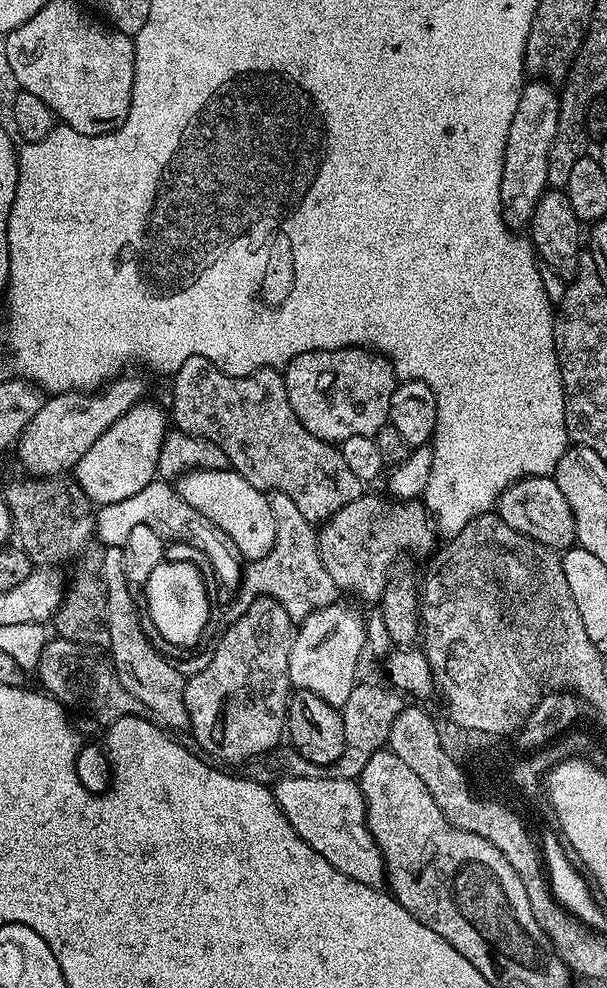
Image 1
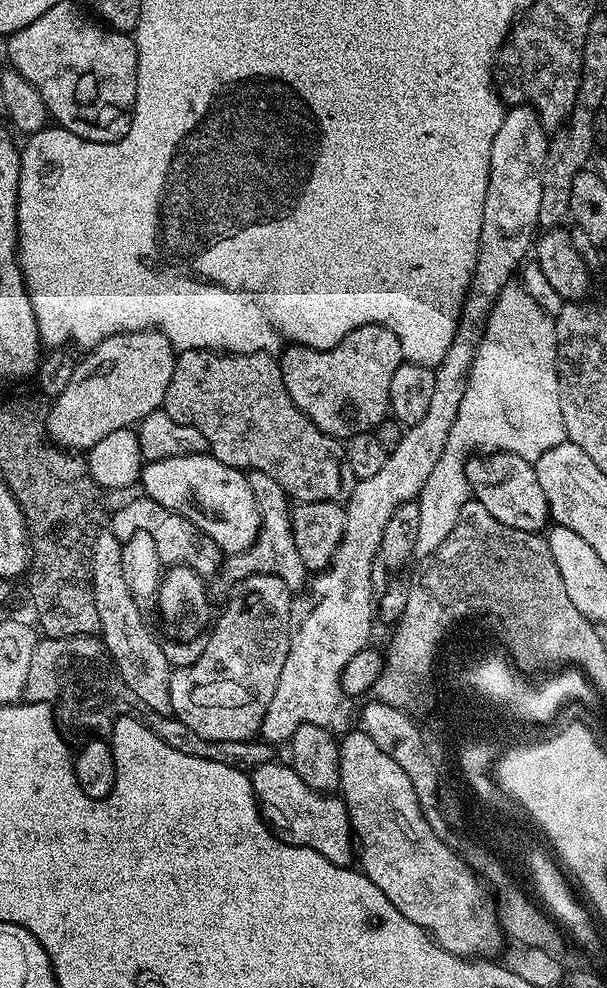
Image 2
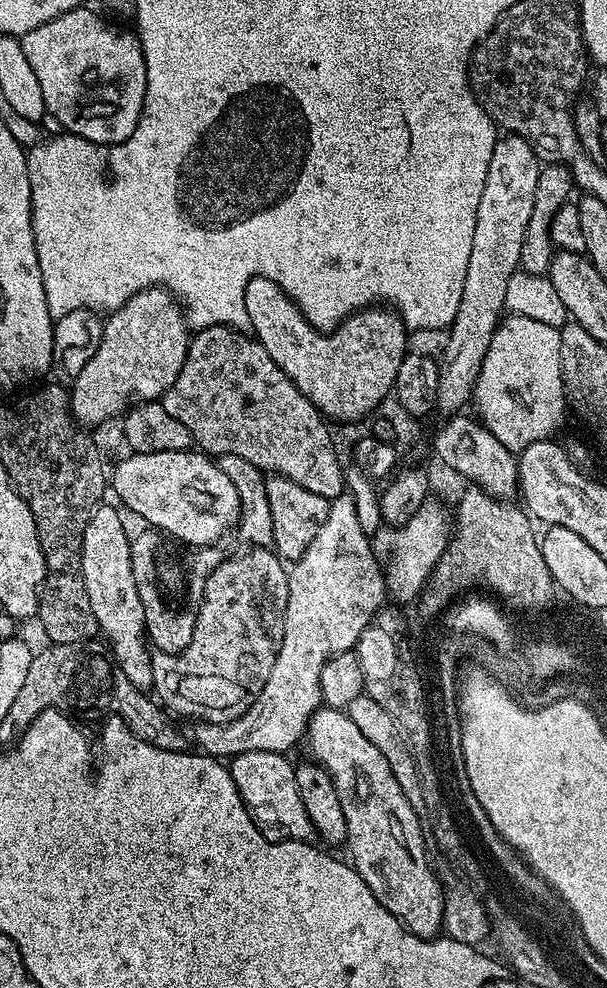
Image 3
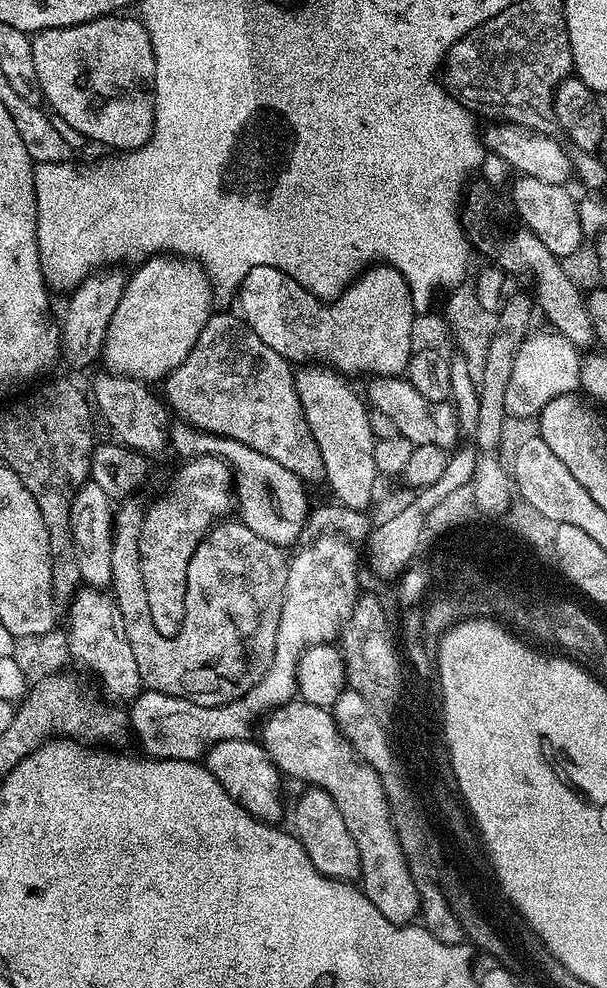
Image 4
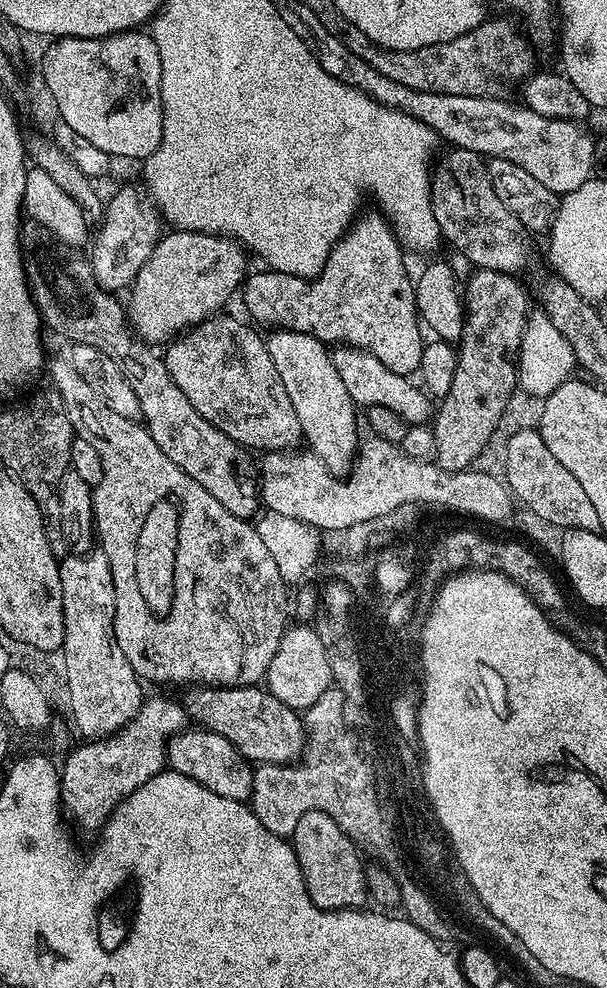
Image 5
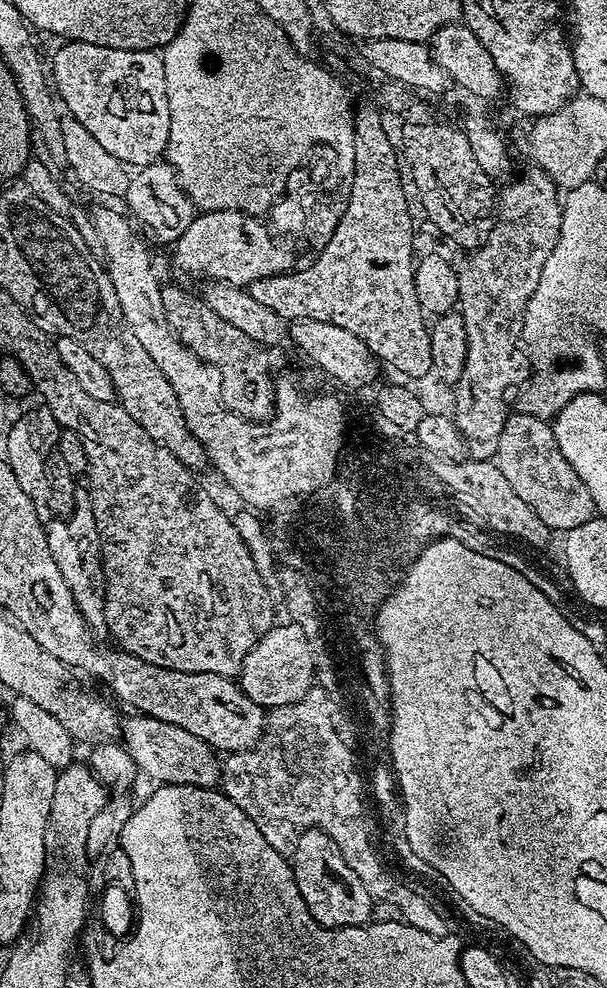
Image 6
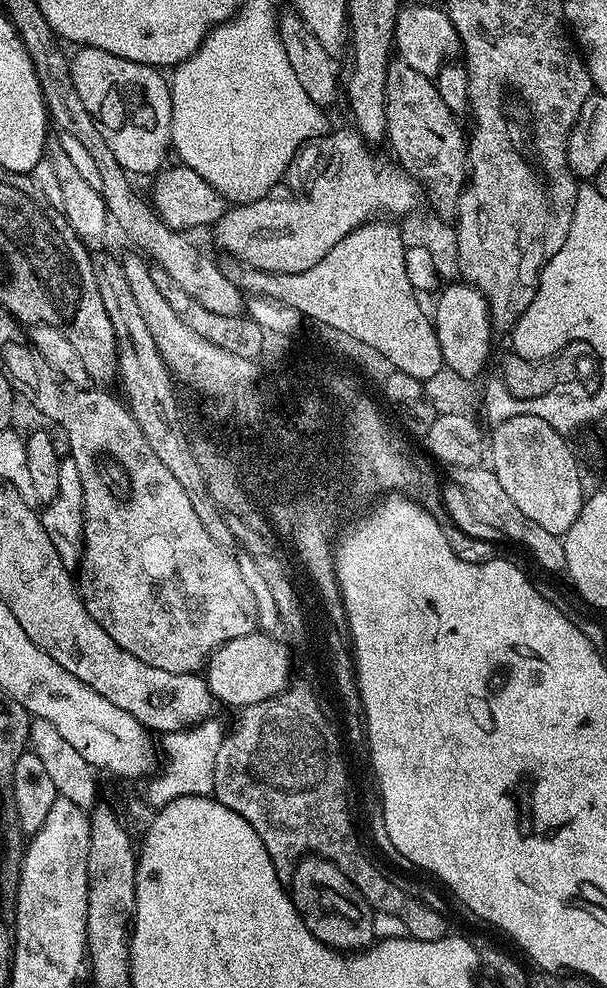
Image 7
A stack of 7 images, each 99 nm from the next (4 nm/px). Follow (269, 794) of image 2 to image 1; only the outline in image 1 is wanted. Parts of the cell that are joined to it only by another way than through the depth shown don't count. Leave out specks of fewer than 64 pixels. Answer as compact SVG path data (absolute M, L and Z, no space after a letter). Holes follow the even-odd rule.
M337 776L318 778L286 778L274 785L278 806L286 814L290 826L318 854L330 862L346 878L362 882L371 888L380 888L385 883L384 859L364 815L366 806L356 780L343 780Z

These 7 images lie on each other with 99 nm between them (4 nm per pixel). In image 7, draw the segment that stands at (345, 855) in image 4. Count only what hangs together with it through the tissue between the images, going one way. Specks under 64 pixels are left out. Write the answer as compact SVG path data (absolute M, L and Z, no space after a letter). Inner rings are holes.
M311 854L299 861L290 881L290 895L300 916L306 922L310 934L318 938L326 946L337 952L351 954L359 952L373 943L372 913L373 908L366 902L366 898L342 874L342 870L332 860L324 856Z

